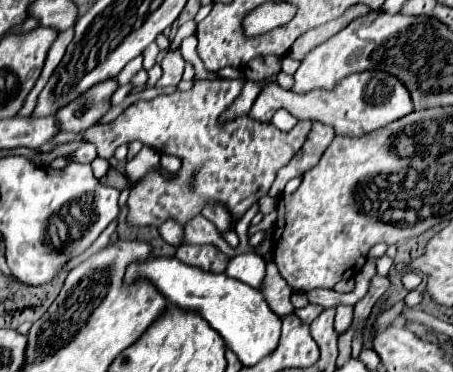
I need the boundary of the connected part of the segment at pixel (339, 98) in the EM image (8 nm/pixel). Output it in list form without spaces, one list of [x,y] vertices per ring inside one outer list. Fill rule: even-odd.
[[[361,71],[345,77],[339,81],[331,91],[319,91],[313,89],[309,93],[293,93],[277,83],[267,85],[261,95],[255,99],[249,117],[261,123],[271,121],[273,113],[279,109],[287,109],[297,119],[311,119],[321,121],[325,125],[331,125],[337,135],[349,135],[359,137],[363,133],[371,133],[375,129],[381,129],[389,125],[389,121],[397,121],[413,111],[413,101],[409,91],[397,77],[385,73],[385,71]]]

